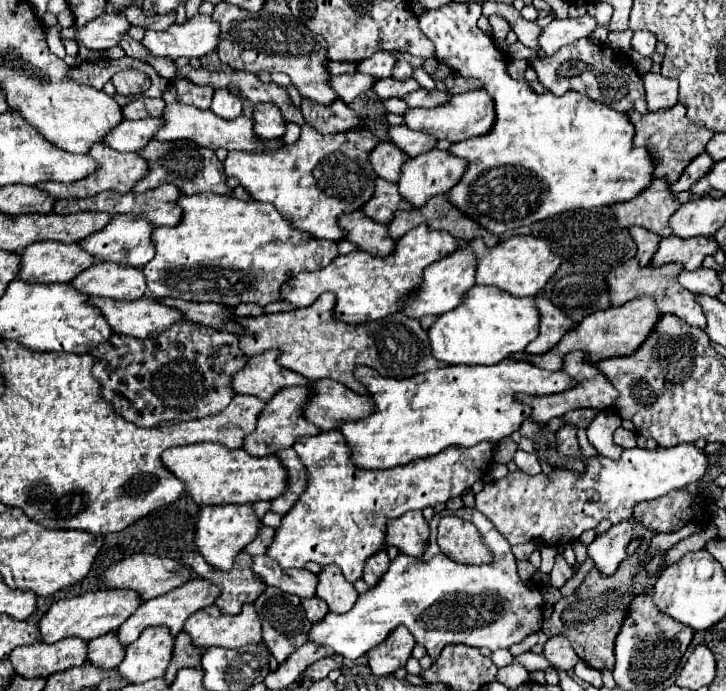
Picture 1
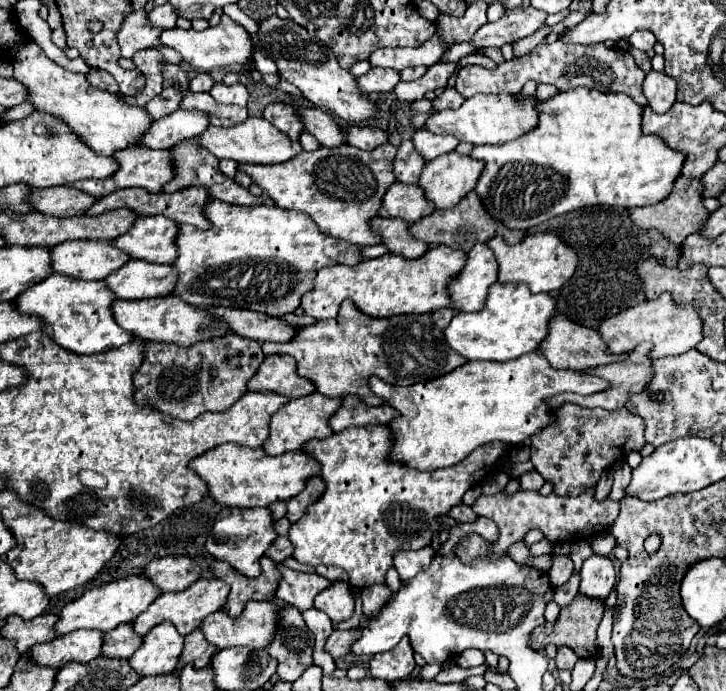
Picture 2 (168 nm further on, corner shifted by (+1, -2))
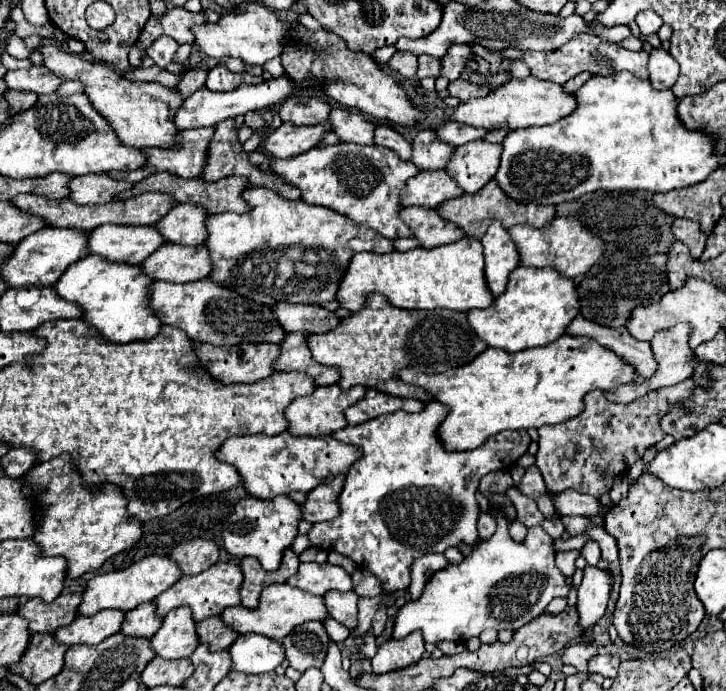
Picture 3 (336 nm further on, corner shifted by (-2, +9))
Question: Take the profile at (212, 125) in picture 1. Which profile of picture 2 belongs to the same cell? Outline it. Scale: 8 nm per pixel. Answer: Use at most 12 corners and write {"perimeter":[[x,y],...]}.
{"perimeter":[[263,118],[209,126],[197,140],[219,160],[279,164],[303,150]]}

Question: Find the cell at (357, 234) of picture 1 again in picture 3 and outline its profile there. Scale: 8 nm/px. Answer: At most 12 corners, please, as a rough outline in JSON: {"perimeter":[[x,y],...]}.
{"perimeter":[[404,207],[400,219],[424,249],[464,237],[434,209]]}

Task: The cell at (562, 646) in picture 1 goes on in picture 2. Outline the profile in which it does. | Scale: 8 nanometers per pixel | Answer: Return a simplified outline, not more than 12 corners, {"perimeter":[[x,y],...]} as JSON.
{"perimeter":[[567,646],[557,650],[559,670],[573,670],[579,656]]}

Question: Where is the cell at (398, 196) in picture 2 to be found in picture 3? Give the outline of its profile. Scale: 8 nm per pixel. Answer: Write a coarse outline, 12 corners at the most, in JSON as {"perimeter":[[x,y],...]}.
{"perimeter":[[420,171],[400,191],[400,205],[434,209],[460,197],[444,171]]}

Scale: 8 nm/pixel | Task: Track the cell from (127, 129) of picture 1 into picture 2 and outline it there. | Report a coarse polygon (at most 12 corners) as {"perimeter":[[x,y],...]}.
{"perimeter":[[175,110],[141,138],[147,148],[173,148],[209,128],[209,114]]}

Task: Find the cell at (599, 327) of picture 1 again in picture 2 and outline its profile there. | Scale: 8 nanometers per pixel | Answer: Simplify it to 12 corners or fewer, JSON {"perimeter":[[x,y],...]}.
{"perimeter":[[669,292],[597,328],[609,352],[651,342],[679,356],[703,338],[703,320]]}

